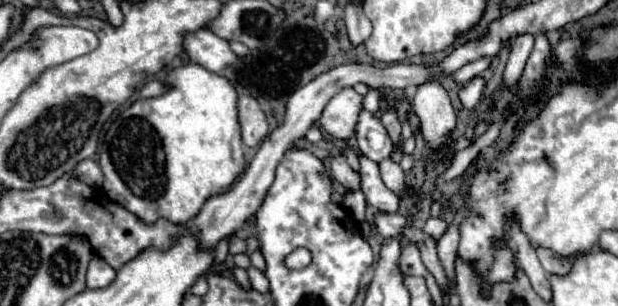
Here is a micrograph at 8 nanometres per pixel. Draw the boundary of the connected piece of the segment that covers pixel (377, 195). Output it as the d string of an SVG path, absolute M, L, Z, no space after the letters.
M359 155L361 163L361 189L369 205L377 207L383 213L393 213L399 209L399 197L389 191L381 179L379 165L365 155Z

